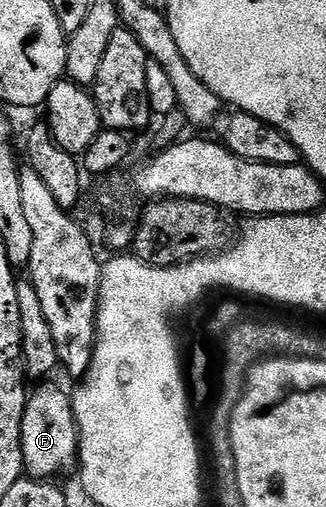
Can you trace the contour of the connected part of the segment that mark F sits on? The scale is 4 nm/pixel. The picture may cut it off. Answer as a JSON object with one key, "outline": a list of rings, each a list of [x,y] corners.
{"outline":[[[44,381],[35,392],[29,394],[28,404],[22,413],[22,457],[24,458],[25,472],[33,479],[51,480],[52,475],[60,475],[63,471],[68,471],[77,466],[82,455],[82,440],[80,437],[80,427],[76,424],[76,414],[72,408],[72,396],[66,390],[55,387],[54,384]]]}

